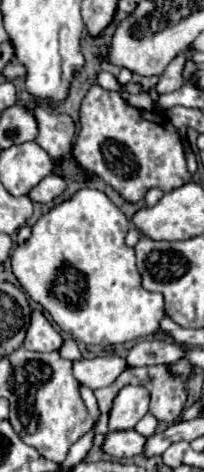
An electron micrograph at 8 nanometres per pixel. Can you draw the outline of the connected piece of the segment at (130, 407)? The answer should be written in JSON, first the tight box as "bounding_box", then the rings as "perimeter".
{"bounding_box":[109,386,149,430],"perimeter":[[[125,386],[113,400],[109,430],[131,430],[149,412],[149,392],[143,386]]]}

